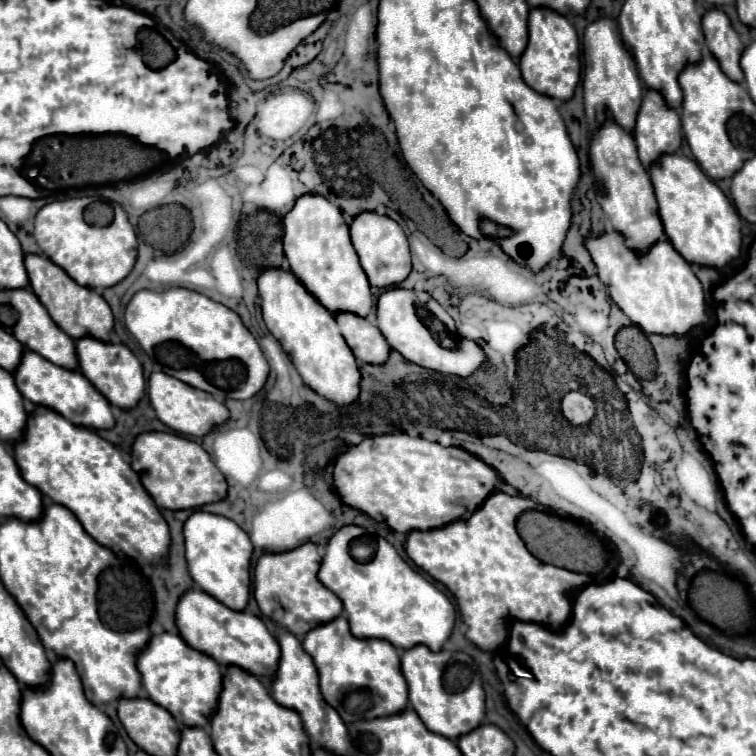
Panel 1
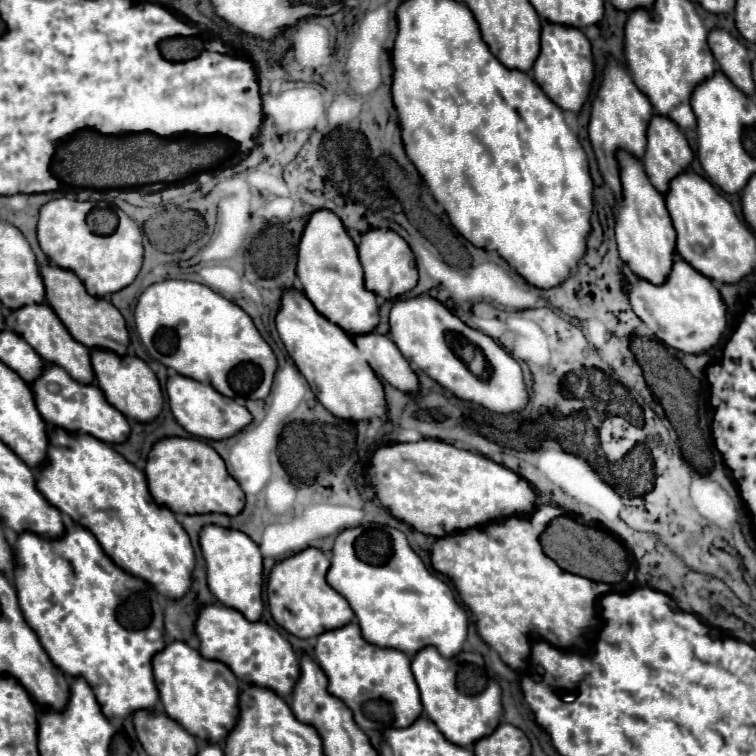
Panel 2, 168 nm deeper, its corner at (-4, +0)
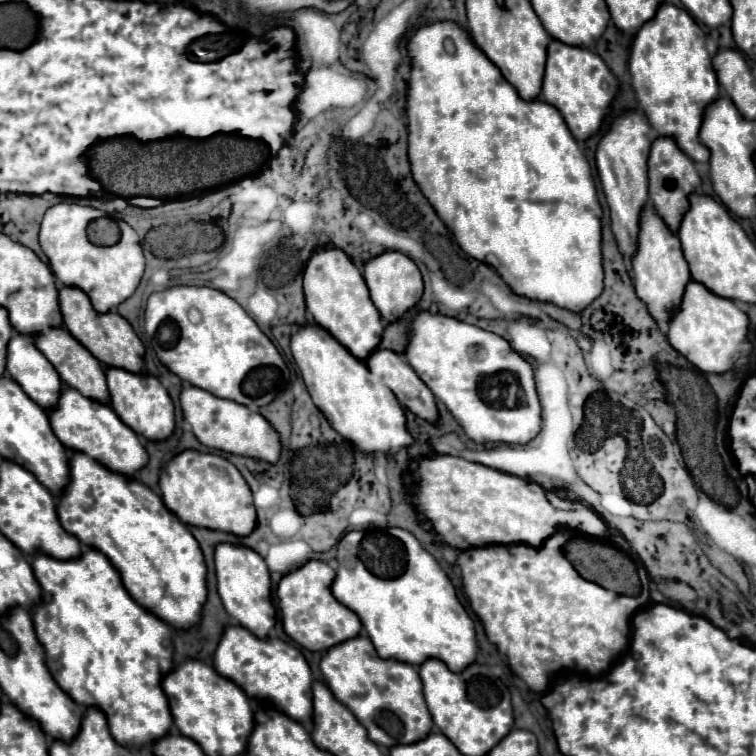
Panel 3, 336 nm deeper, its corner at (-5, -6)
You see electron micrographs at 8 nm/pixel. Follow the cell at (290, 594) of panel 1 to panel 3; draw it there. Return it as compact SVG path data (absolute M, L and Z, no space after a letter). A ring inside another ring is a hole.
M309 560L299 570L283 576L277 588L279 608L283 614L283 630L299 646L311 652L325 652L329 646L337 646L361 632L361 620L347 606L337 602L331 594L335 570L321 560Z

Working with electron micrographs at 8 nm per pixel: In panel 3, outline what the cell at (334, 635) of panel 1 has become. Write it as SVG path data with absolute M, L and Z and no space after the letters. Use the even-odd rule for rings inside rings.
M365 634L329 648L321 660L321 672L333 696L355 714L373 742L391 748L419 742L431 732L433 720L423 698L417 670L405 662L379 658ZM387 702L391 706L387 706Z

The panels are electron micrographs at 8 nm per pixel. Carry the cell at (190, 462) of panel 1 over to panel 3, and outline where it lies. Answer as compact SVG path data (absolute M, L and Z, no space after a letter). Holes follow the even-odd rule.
M185 450L163 468L159 488L165 506L175 512L183 524L221 530L235 536L249 536L257 524L251 488L241 472L223 456Z

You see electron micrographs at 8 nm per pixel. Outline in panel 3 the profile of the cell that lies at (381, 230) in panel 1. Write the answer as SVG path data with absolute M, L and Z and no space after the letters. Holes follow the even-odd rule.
M383 252L381 256L365 264L363 278L371 292L371 300L377 306L385 322L397 322L407 310L411 310L423 296L423 278L417 264L401 252Z

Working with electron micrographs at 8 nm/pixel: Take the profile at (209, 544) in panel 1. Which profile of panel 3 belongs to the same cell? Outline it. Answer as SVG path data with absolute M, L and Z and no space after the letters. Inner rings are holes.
M219 544L215 548L215 570L217 570L217 590L223 600L225 610L241 622L257 638L267 638L269 630L275 626L275 606L271 602L271 576L265 560L251 548Z

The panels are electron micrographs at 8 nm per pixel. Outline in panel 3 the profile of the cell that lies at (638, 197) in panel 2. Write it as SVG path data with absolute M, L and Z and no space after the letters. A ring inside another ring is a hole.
M645 208L641 214L639 248L631 262L631 268L635 274L635 292L641 298L641 302L649 306L649 314L653 314L653 320L659 326L669 324L671 316L679 310L685 286L691 282L691 274L683 258L677 234L673 234L651 208Z

